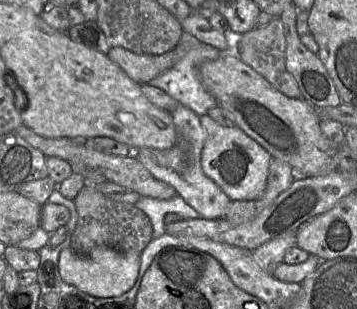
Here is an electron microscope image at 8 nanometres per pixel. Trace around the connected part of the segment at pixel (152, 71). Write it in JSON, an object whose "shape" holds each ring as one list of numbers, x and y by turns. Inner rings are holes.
{"shape":[[180,42,162,55,137,54,123,47,112,47,106,54,135,82,148,82,173,67,184,55,185,45]]}

